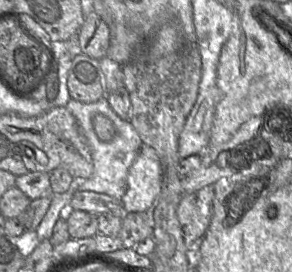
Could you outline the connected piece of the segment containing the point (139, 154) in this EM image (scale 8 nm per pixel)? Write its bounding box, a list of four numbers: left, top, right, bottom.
[36,95,163,242]

